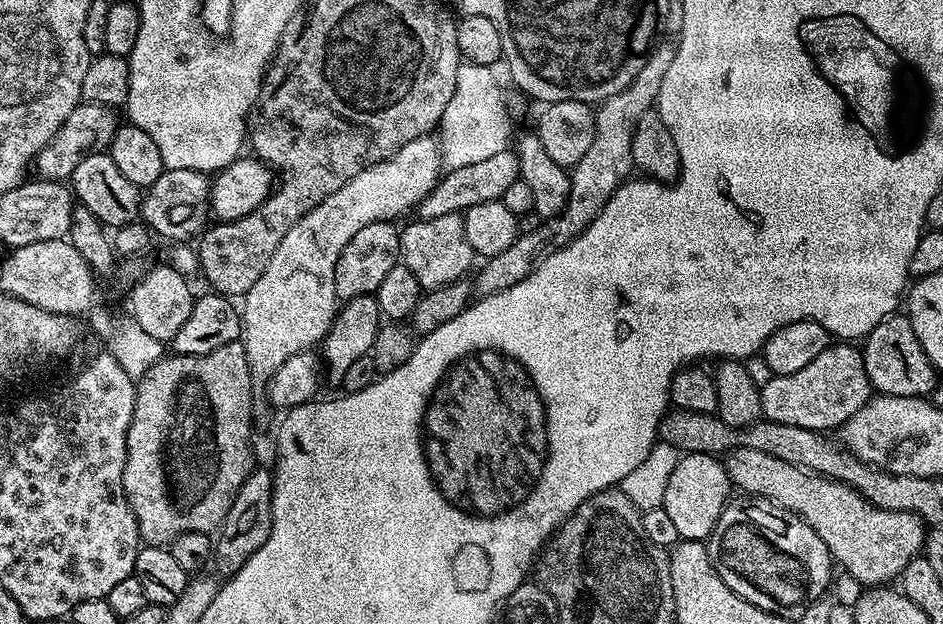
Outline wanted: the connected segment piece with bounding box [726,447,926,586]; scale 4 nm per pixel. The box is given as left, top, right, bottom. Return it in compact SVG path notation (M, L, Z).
M733 448L726 456L726 467L728 476L732 480L733 489L742 491L752 498L768 500L777 508L784 508L801 516L807 524L826 542L828 552L833 561L840 564L845 573L853 576L862 586L884 586L895 581L900 571L914 557L921 555L926 535L926 525L919 516L912 512L891 512L874 506L860 496L850 486L846 486L837 480L830 480L827 476L820 476L817 472L807 472L804 468L794 466L790 462L782 462L782 458L774 458L774 454L766 454L762 450L753 448Z

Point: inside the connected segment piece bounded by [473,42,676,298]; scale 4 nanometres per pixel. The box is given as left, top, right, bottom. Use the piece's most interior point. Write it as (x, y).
(595, 178)

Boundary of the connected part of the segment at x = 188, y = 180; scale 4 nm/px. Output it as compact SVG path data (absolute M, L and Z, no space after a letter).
M165 168L158 182L154 182L143 193L140 216L157 237L165 236L171 242L195 241L210 224L209 173Z

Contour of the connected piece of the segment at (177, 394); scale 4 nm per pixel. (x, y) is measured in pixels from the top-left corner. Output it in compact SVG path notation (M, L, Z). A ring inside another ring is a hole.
M240 340L230 342L226 346L218 346L218 350L210 350L210 354L201 356L165 355L146 375L139 377L136 384L136 401L134 402L134 418L130 422L130 430L126 434L126 466L124 467L124 497L128 499L128 505L132 508L134 518L138 522L141 541L145 545L159 544L171 545L178 534L187 532L215 533L224 523L226 514L230 510L230 502L234 502L234 494L238 494L238 486L246 482L246 478L252 472L252 448L248 445L248 439L252 436L252 391L254 385L250 366L246 362L246 350Z

